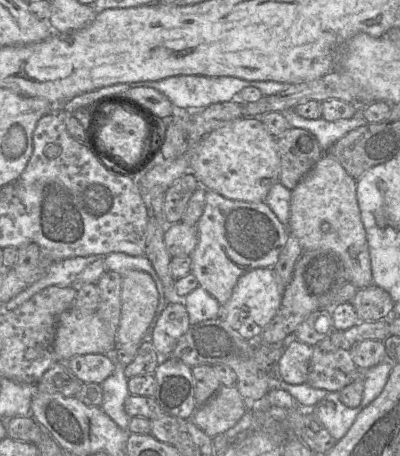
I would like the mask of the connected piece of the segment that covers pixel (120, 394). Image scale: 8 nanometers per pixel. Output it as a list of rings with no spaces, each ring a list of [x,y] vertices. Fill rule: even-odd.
[[[116,351],[106,355],[114,365],[114,372],[101,383],[103,401],[100,408],[120,427],[128,429],[131,417],[126,413],[124,404],[129,395],[128,378],[125,376],[125,366],[118,360]]]

